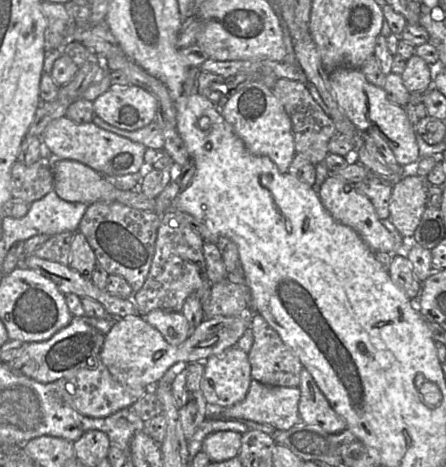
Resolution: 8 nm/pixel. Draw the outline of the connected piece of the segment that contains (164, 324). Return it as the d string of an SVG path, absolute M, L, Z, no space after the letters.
M155 309L145 315L144 319L156 328L164 339L173 346L182 344L192 332L182 312Z

